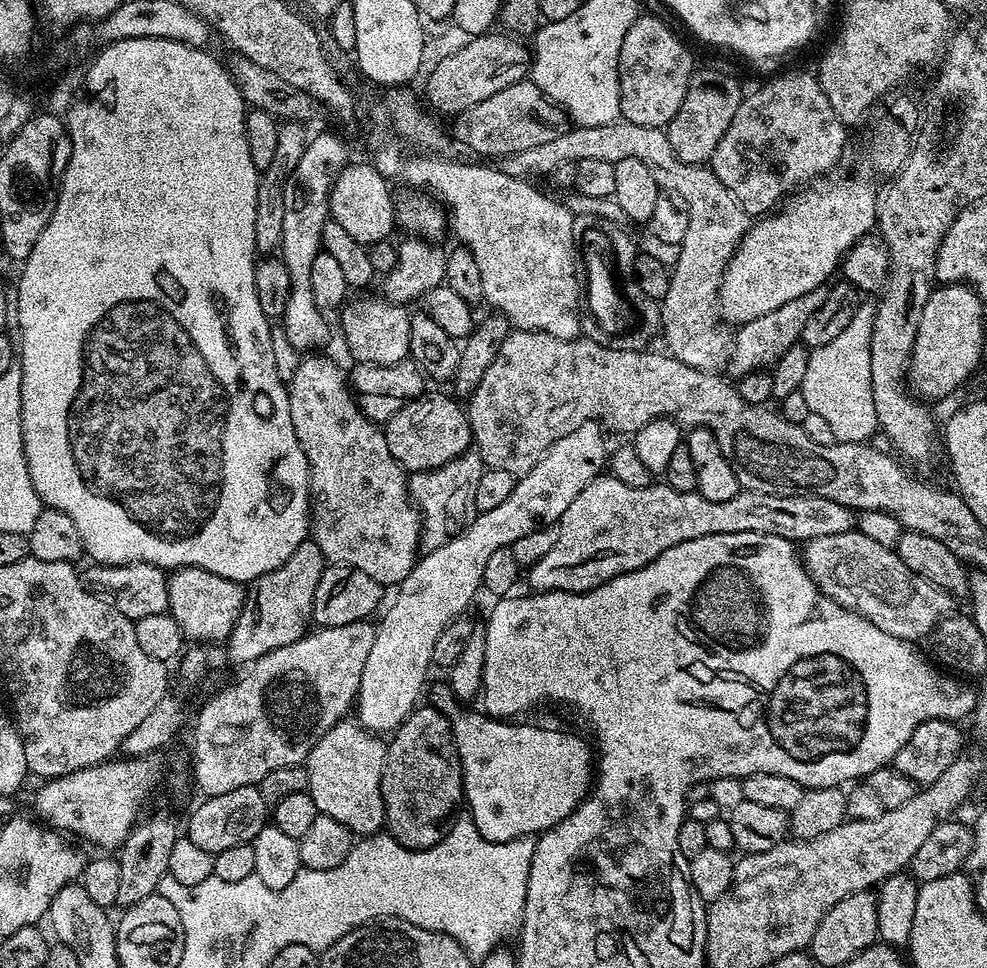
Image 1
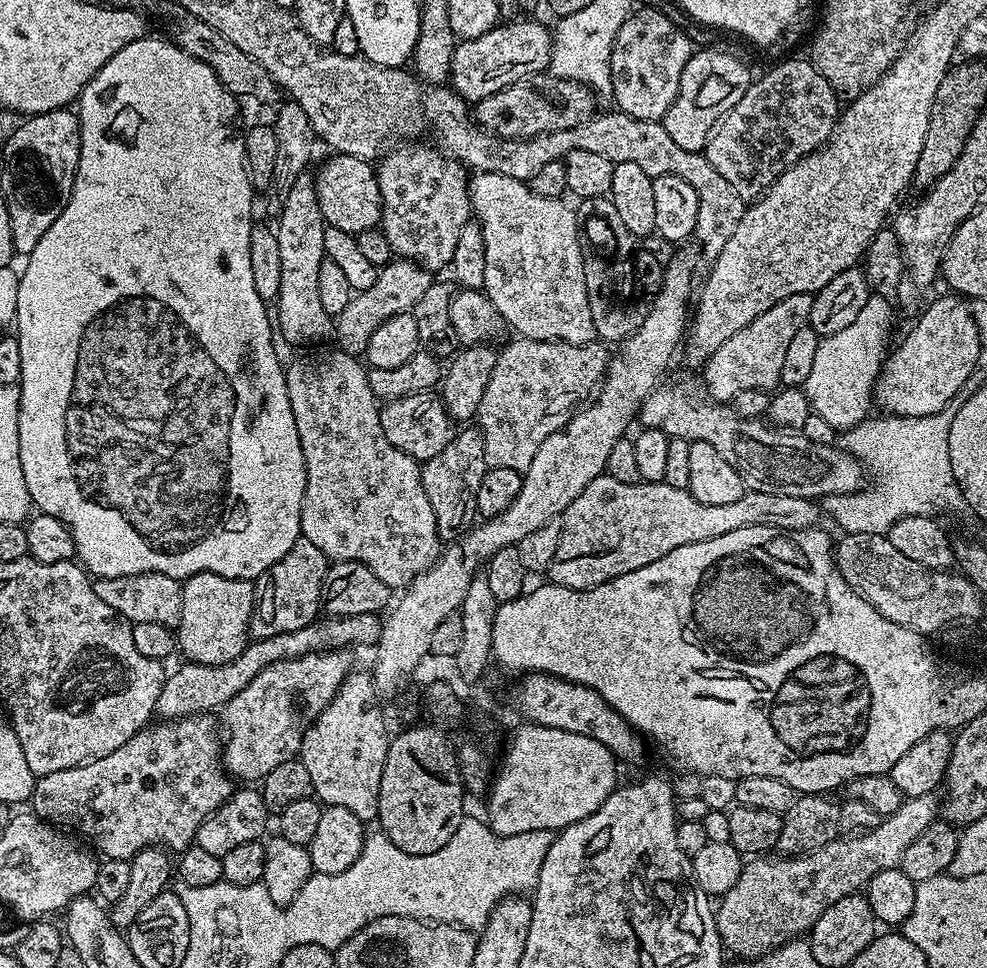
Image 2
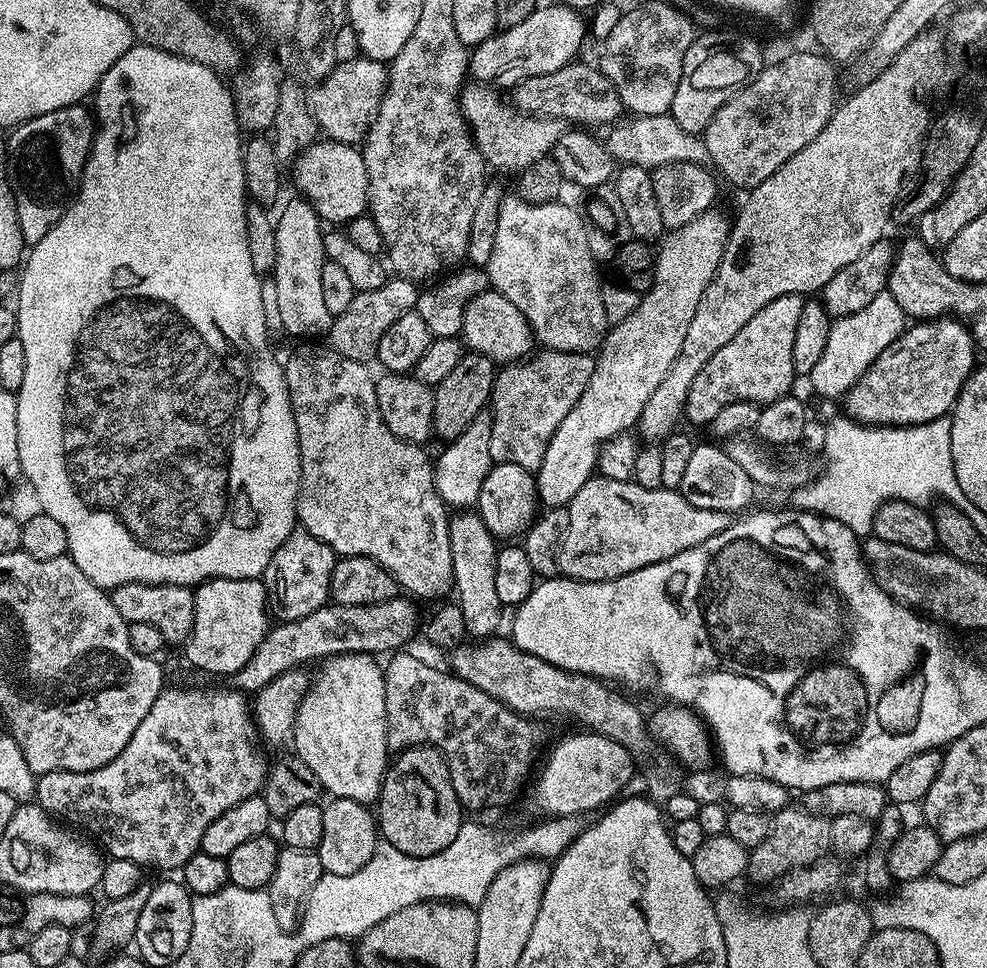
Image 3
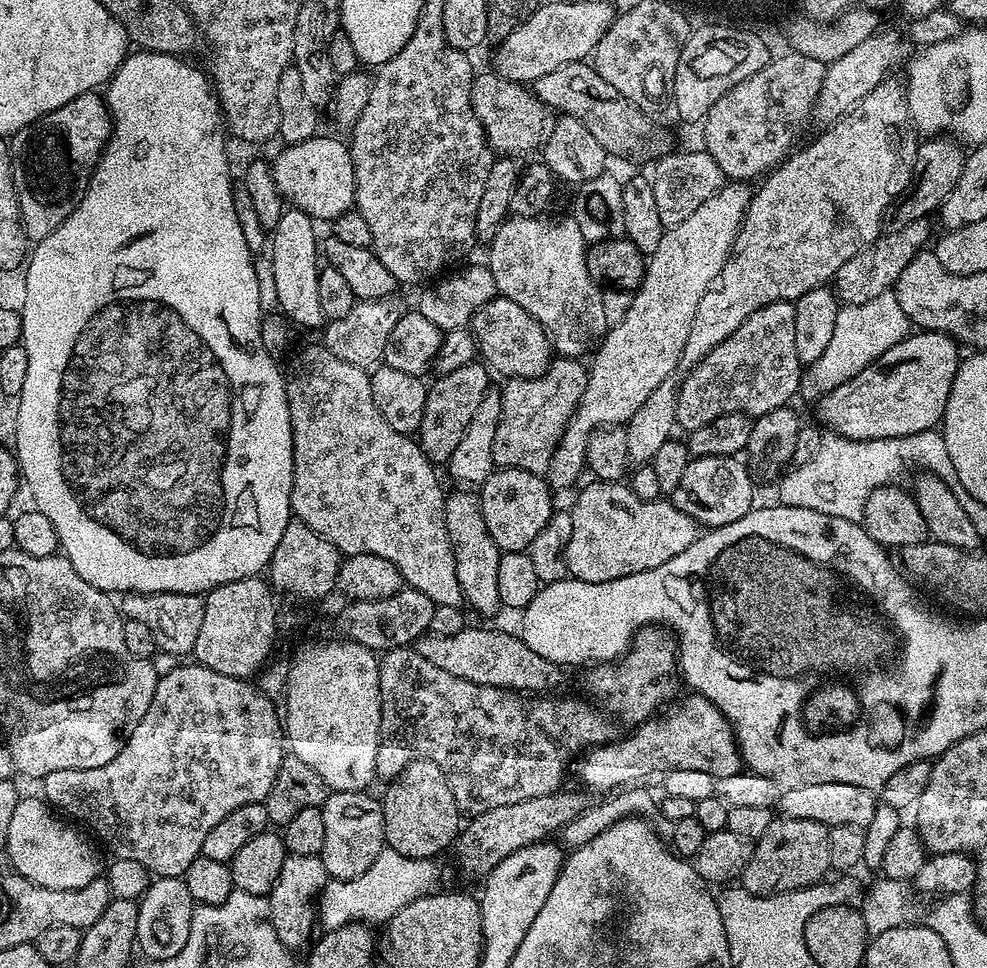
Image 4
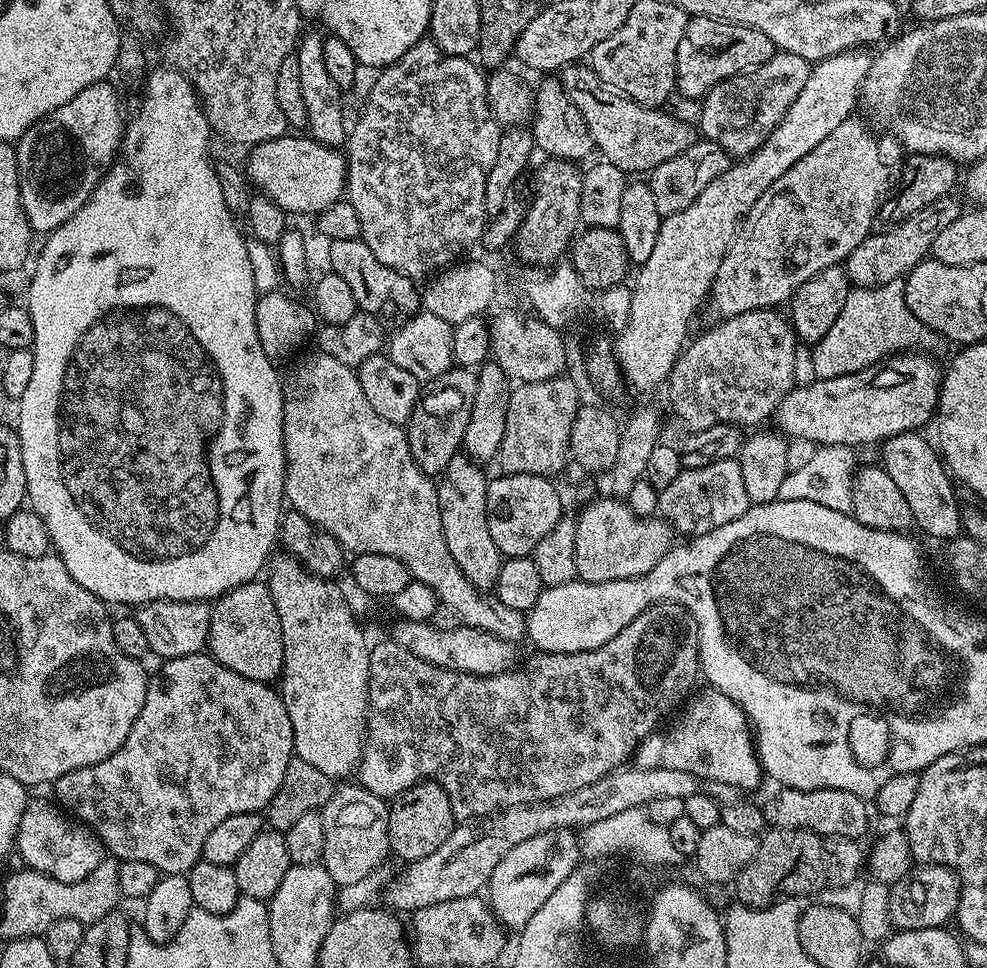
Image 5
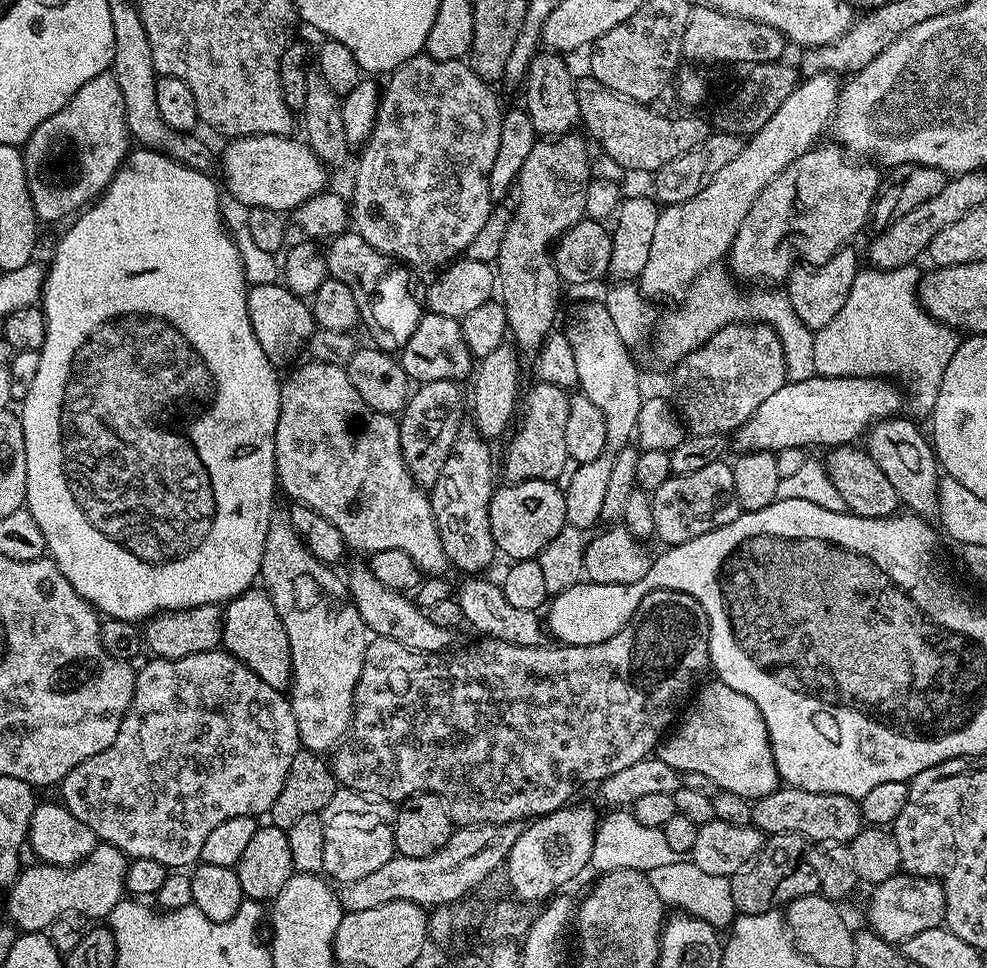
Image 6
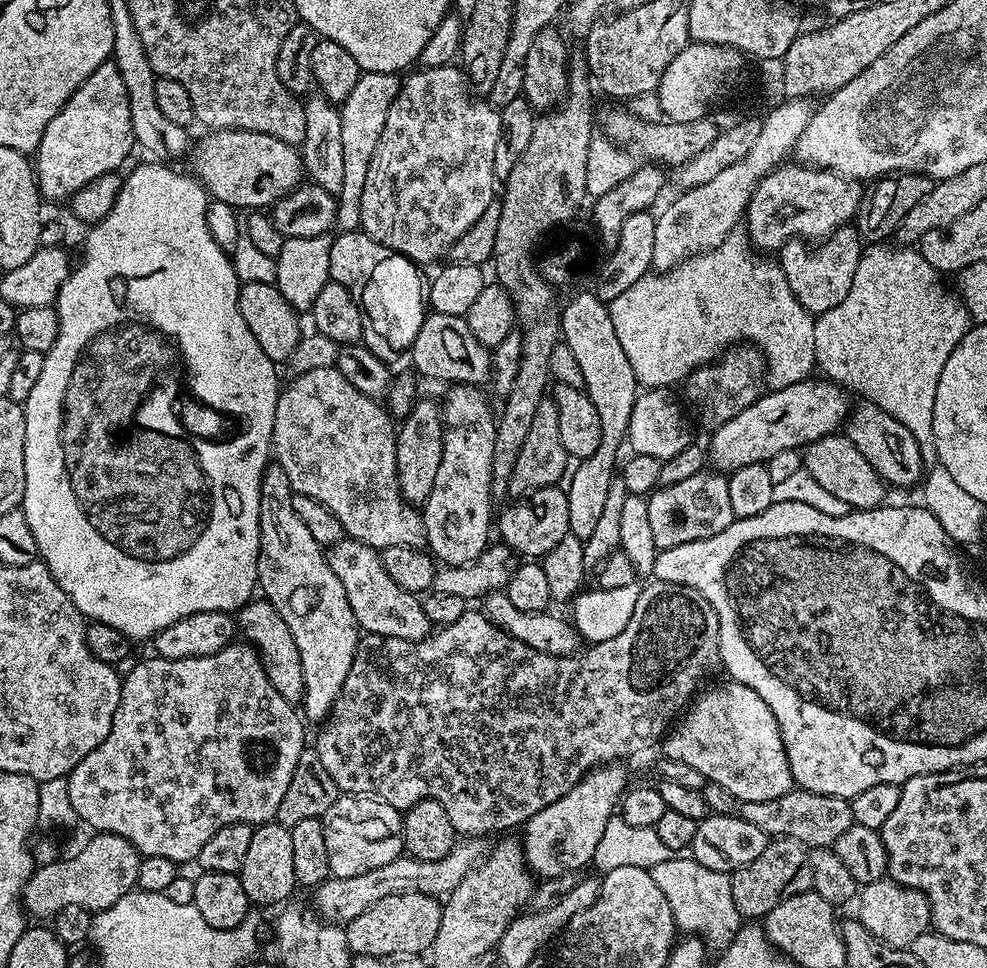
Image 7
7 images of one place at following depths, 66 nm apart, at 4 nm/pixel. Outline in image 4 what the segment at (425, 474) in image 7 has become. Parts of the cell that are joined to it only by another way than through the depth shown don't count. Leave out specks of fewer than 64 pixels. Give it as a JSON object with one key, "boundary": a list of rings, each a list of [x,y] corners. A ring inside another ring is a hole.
{"boundary":[[[473,362],[459,370],[450,370],[450,374],[445,376],[436,376],[434,382],[431,381],[426,410],[422,410],[418,443],[433,465],[447,465],[448,459],[454,454],[462,434],[466,434],[466,426],[470,426],[470,417],[474,415],[474,410],[478,410],[482,398],[490,390],[488,376],[489,369],[483,363]]]}

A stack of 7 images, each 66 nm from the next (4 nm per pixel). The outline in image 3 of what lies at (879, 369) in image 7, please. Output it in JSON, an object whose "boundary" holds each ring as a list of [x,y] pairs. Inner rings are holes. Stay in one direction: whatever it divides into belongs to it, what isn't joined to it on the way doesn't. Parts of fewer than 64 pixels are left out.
{"boundary":[[[888,291],[879,292],[862,310],[849,316],[841,316],[832,324],[826,338],[826,350],[818,358],[810,377],[812,388],[828,400],[839,401],[862,378],[862,374],[875,362],[878,354],[890,346],[904,332],[906,327],[906,310]]]}

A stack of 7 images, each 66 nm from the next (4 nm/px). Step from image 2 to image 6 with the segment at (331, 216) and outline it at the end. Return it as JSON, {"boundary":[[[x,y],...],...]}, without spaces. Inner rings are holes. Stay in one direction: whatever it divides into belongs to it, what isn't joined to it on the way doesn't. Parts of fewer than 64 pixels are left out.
{"boundary":[[[291,135],[286,136],[238,136],[227,141],[223,154],[219,157],[218,164],[223,170],[224,184],[227,195],[233,196],[249,208],[269,208],[281,214],[295,212],[302,202],[314,198],[319,192],[325,191],[330,175],[329,169],[310,150],[310,146],[300,138],[292,140]]]}

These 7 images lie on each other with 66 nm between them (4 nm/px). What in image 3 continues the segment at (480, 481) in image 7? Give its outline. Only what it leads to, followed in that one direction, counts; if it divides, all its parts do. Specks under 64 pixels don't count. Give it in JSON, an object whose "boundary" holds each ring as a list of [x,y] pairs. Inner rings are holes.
{"boundary":[[[464,510],[453,515],[448,522],[448,533],[450,534],[450,550],[452,551],[452,587],[454,589],[455,603],[462,610],[462,618],[466,618],[466,630],[468,636],[477,640],[487,640],[497,635],[496,627],[500,624],[500,612],[502,606],[498,602],[498,593],[494,591],[498,585],[494,583],[494,562],[498,551],[496,537],[486,530],[482,518],[475,511]]]}

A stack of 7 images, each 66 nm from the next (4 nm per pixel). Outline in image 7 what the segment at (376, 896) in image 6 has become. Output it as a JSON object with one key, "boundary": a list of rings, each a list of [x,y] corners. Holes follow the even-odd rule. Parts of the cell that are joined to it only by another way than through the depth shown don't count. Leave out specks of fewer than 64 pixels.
{"boundary":[[[464,838],[455,844],[438,862],[422,862],[415,860],[410,855],[402,855],[394,862],[386,862],[386,866],[378,866],[378,870],[366,870],[366,874],[354,874],[354,878],[338,878],[332,876],[316,885],[316,908],[321,921],[329,924],[346,926],[358,914],[366,914],[374,902],[382,902],[382,898],[390,898],[390,894],[402,894],[403,892],[421,892],[427,896],[437,898],[447,897],[448,893],[470,874],[470,870],[476,867],[486,855],[485,841],[480,838]]]}

